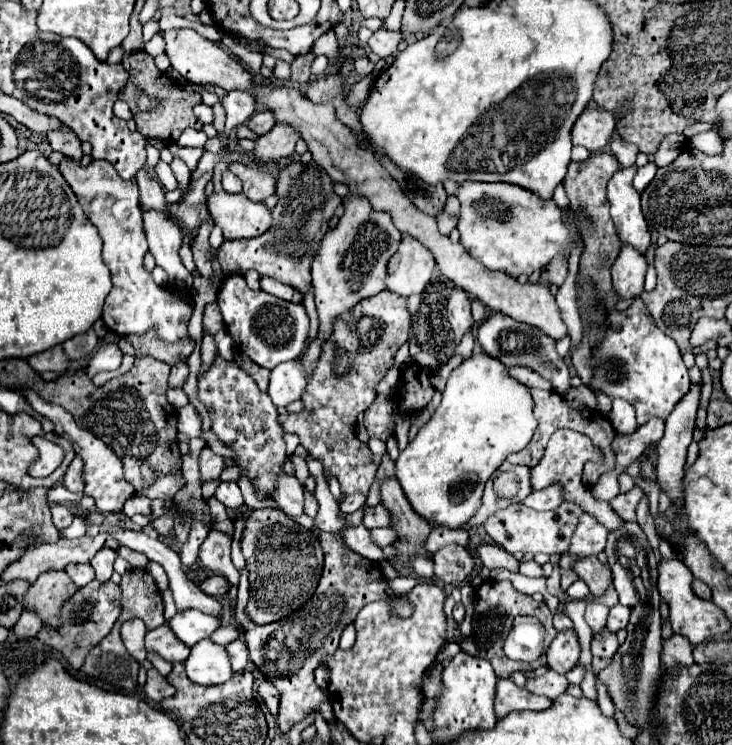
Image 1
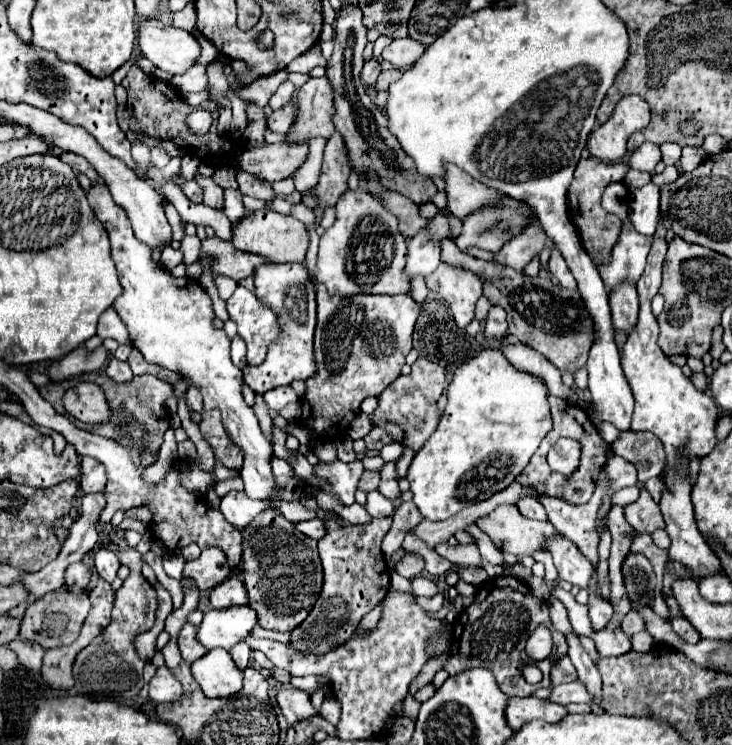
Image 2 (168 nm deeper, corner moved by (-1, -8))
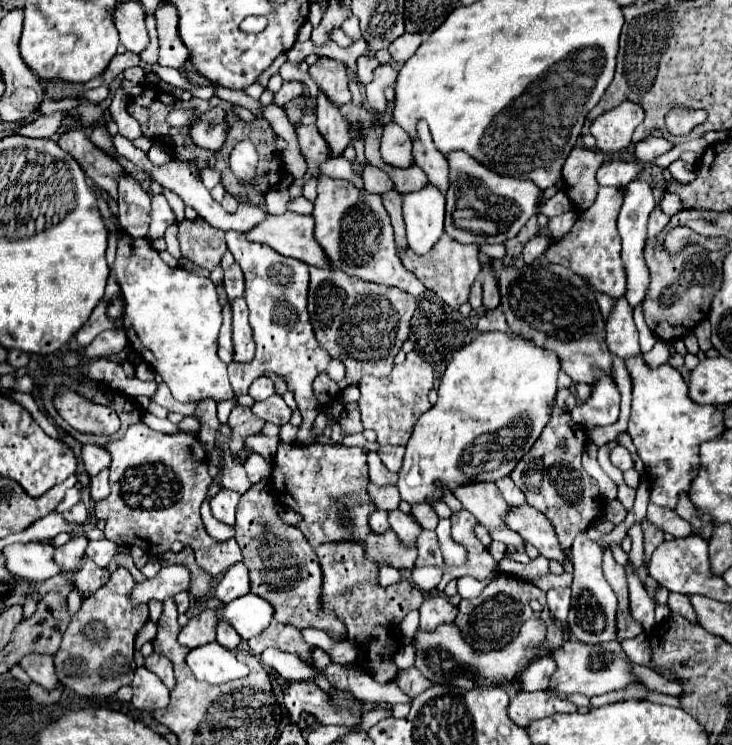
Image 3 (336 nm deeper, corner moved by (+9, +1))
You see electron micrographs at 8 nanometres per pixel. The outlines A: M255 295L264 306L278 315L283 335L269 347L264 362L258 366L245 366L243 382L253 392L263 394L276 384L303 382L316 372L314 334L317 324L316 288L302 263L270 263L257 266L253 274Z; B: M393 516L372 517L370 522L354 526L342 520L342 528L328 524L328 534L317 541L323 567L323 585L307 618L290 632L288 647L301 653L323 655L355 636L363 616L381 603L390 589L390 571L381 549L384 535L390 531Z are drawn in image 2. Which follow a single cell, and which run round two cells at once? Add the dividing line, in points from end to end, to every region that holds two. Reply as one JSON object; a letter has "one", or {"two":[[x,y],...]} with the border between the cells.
{"A":"one","B":"one"}

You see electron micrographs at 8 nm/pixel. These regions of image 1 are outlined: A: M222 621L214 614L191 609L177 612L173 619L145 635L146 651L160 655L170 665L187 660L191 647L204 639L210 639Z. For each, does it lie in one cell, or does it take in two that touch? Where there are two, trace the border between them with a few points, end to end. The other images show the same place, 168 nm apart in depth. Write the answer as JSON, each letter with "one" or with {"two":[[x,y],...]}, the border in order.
{"A":{"two":[[165,623],[177,636],[190,647]]}}

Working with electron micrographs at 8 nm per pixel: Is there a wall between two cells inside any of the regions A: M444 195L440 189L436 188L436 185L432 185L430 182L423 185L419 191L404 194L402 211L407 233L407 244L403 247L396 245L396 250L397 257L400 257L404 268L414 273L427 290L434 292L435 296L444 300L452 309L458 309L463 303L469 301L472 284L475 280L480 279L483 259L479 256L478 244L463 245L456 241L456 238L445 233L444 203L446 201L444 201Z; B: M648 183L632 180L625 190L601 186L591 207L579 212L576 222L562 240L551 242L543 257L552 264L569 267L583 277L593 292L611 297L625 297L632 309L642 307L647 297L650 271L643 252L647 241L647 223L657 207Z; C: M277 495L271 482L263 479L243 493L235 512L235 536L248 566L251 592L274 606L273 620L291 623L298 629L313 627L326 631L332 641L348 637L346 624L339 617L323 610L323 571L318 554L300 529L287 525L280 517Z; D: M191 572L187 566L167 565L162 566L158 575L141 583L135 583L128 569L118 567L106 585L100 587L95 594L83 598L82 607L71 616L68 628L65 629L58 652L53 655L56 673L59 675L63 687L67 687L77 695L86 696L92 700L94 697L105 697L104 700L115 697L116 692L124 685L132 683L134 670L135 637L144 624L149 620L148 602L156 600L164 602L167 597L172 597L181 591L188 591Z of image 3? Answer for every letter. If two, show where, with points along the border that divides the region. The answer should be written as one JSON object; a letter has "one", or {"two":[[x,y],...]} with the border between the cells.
{"A":{"two":[[444,232],[423,254],[417,253],[406,245]]},"B":{"two":[[625,190],[616,218],[620,258],[626,279],[625,296]]},"C":"one","D":{"two":[[135,583],[129,594],[130,602],[133,605],[146,604]]}}

